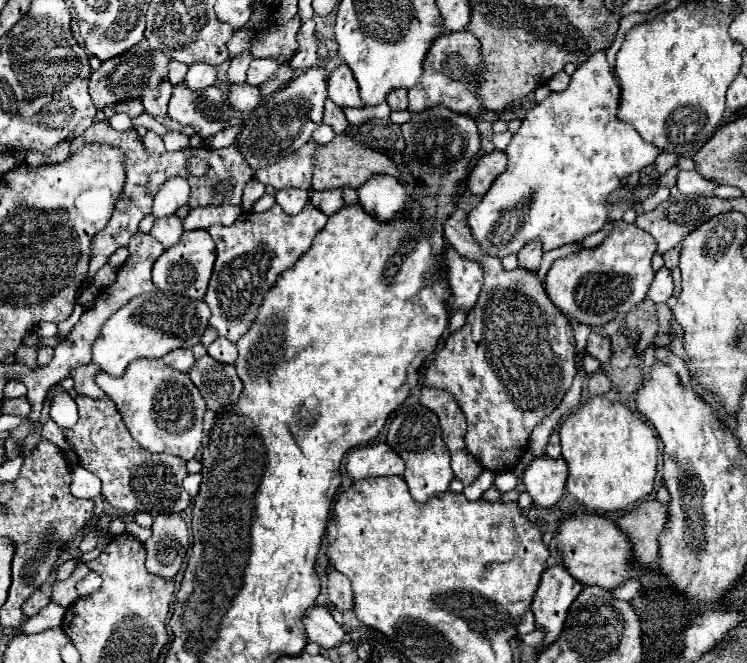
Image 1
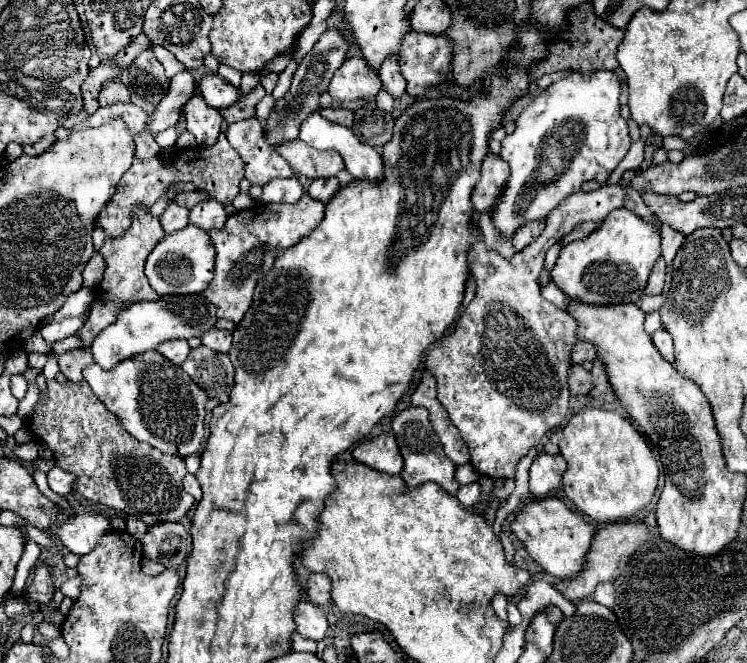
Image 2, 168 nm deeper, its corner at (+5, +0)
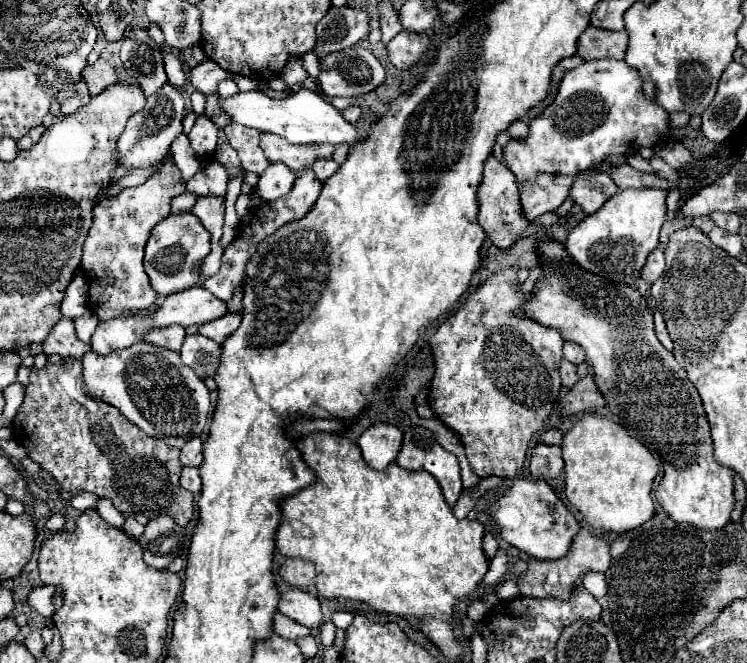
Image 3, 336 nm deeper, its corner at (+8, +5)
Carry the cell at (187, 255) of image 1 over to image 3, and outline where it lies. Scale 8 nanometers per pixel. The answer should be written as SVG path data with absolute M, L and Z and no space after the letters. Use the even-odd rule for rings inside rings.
M186 212L178 216L168 216L150 234L144 256L144 270L150 278L152 288L158 296L168 296L186 288L192 288L200 280L202 260L210 254L210 234L200 226L200 220Z

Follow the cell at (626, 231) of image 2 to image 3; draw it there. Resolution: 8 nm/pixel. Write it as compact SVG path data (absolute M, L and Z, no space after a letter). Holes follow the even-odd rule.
M656 188L622 190L614 194L596 214L586 216L566 238L568 256L592 274L610 276L610 282L636 286L646 258L658 248L658 234L666 220L666 194Z

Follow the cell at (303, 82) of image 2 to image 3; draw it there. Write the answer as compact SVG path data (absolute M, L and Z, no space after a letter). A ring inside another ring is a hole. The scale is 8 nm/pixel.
M330 8L328 14L316 26L316 44L312 52L318 56L318 62L332 54L340 52L358 40L368 36L368 14L360 8Z

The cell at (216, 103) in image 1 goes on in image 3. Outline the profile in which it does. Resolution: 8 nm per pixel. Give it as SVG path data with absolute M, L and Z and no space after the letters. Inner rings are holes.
M200 114L194 122L194 128L188 134L192 148L200 156L210 156L218 144L218 126L212 122L210 116Z

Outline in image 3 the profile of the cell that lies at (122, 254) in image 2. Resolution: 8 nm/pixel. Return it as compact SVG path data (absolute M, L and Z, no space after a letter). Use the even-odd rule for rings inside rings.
M168 162L138 188L124 188L120 194L94 206L94 224L84 242L82 268L90 280L90 308L100 322L118 318L130 310L144 310L156 302L148 276L142 268L144 246L152 228L170 216L170 200L186 192L180 170Z

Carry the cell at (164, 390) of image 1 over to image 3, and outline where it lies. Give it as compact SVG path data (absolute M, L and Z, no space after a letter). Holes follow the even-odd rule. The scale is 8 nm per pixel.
M140 342L108 356L88 352L82 358L82 366L84 392L118 408L144 434L176 448L202 434L210 412L210 394L194 370L180 362L180 354Z

